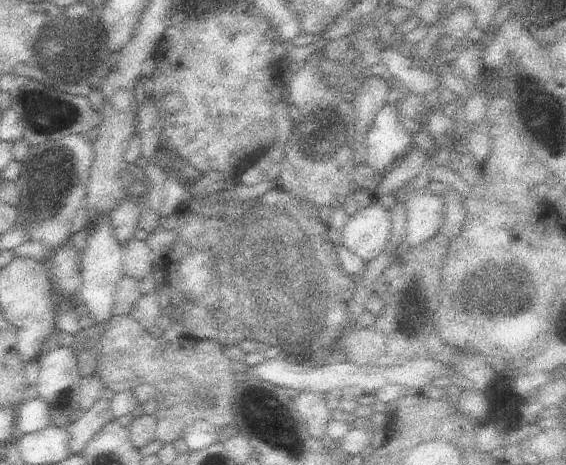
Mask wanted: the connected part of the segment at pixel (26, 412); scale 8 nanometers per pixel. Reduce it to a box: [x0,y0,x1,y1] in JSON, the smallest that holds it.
[16,394,53,435]

